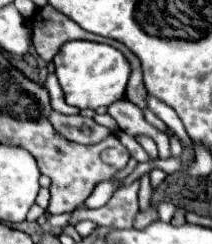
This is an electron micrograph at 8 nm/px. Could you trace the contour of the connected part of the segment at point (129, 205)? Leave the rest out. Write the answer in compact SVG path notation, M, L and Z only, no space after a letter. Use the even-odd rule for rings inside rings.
M135 180L131 186L119 188L113 198L101 206L101 208L83 208L79 206L73 212L71 224L87 218L95 222L97 226L113 226L113 228L133 228L135 216L139 212L137 206L137 192L139 192L139 180Z

